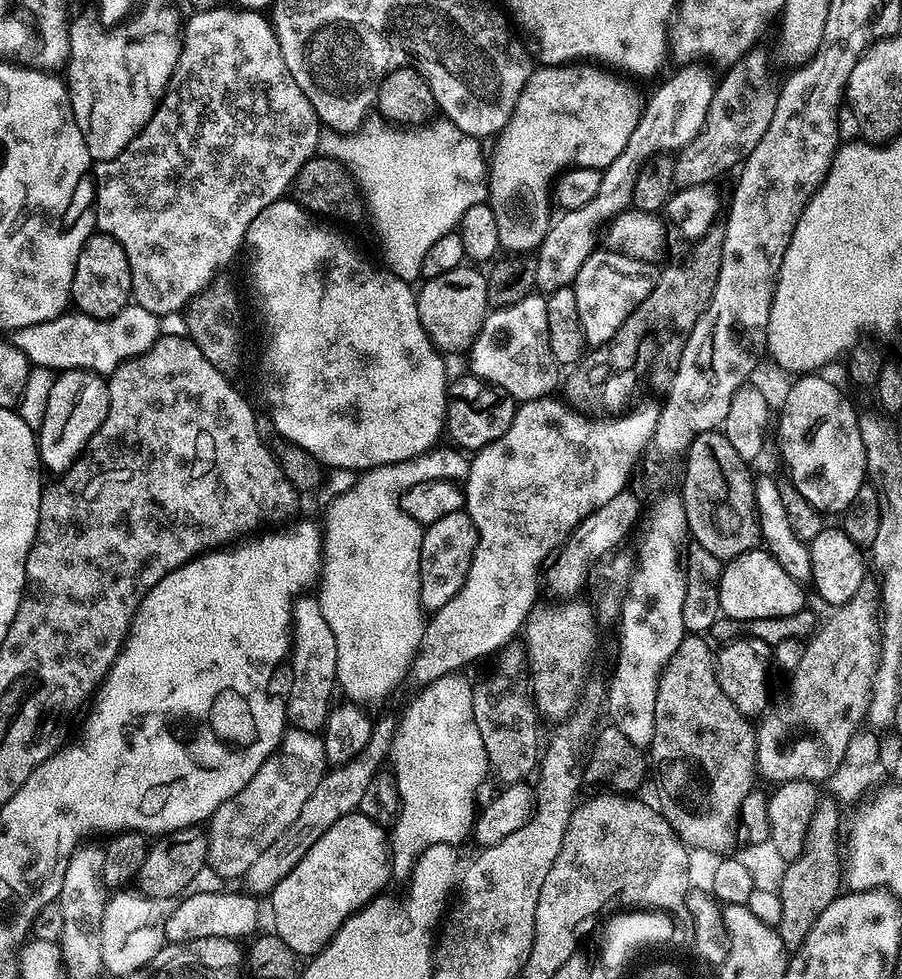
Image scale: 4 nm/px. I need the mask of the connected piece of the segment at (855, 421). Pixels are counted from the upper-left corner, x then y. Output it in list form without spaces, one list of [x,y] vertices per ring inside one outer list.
[[[804,374],[792,384],[780,408],[780,456],[788,467],[787,479],[821,514],[842,514],[854,502],[854,494],[866,482],[866,450],[862,446],[860,416],[856,408],[827,380],[824,374]]]

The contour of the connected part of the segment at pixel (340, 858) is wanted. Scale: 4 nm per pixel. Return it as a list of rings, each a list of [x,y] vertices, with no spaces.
[[[359,810],[338,818],[338,822],[334,822],[334,826],[330,826],[330,830],[326,830],[326,834],[322,834],[322,838],[318,838],[310,850],[306,850],[302,862],[298,862],[298,866],[294,866],[294,870],[290,870],[290,874],[286,874],[286,878],[282,878],[282,882],[272,888],[270,899],[272,920],[276,923],[275,935],[280,936],[282,942],[286,942],[286,946],[290,946],[297,956],[317,956],[358,909],[387,889],[384,887],[391,876],[390,836],[386,829],[366,818]]]

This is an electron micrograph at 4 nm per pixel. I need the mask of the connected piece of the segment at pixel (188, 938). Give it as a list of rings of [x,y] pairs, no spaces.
[[[227,890],[218,892],[193,891],[191,894],[185,895],[175,905],[177,908],[173,912],[169,911],[164,917],[165,941],[169,945],[175,946],[194,942],[198,938],[230,938],[239,941],[240,936],[249,935],[248,937],[251,937],[257,931],[255,928],[256,923],[260,920],[260,908],[252,901],[255,899],[251,895],[243,895],[238,892],[227,892]]]

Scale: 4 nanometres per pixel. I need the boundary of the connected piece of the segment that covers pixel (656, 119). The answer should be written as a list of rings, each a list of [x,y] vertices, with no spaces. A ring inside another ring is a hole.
[[[695,63],[677,67],[676,73],[669,80],[664,80],[656,88],[652,97],[647,97],[644,111],[640,113],[638,126],[634,126],[634,134],[626,142],[626,147],[610,166],[603,169],[601,185],[597,193],[584,206],[570,209],[557,215],[552,221],[546,238],[535,253],[536,288],[547,294],[567,288],[576,279],[578,270],[582,270],[582,262],[597,251],[596,235],[601,235],[602,229],[619,212],[629,211],[634,182],[638,182],[638,174],[642,166],[657,154],[668,154],[673,150],[684,148],[702,130],[710,110],[710,98],[714,87],[714,76],[707,72],[707,67]]]

